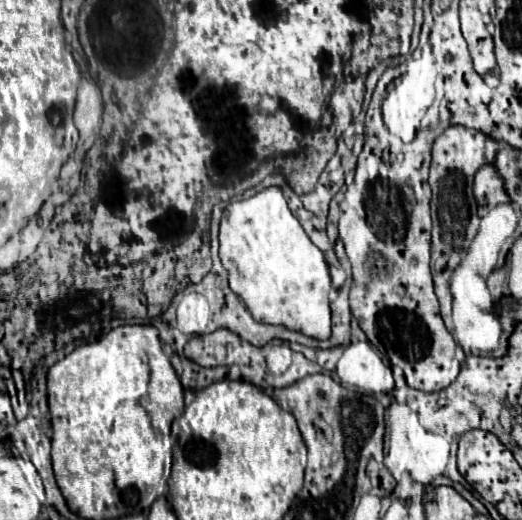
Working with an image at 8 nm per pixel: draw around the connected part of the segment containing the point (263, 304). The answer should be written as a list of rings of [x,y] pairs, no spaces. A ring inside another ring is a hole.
[[[267,187],[249,199],[229,203],[221,217],[219,243],[221,263],[229,271],[229,287],[245,301],[257,321],[285,325],[313,339],[329,339],[329,267],[291,215],[279,187]]]

